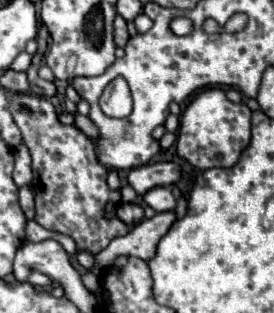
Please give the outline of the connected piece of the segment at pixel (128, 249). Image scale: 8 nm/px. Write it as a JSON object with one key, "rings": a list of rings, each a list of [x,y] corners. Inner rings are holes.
{"rings":[[[160,212],[150,220],[142,220],[142,222],[134,224],[126,236],[112,240],[108,244],[108,248],[96,256],[94,274],[100,274],[108,266],[112,266],[112,262],[122,254],[136,256],[142,260],[154,258],[160,238],[170,230],[174,220],[176,220],[174,212]]]}

